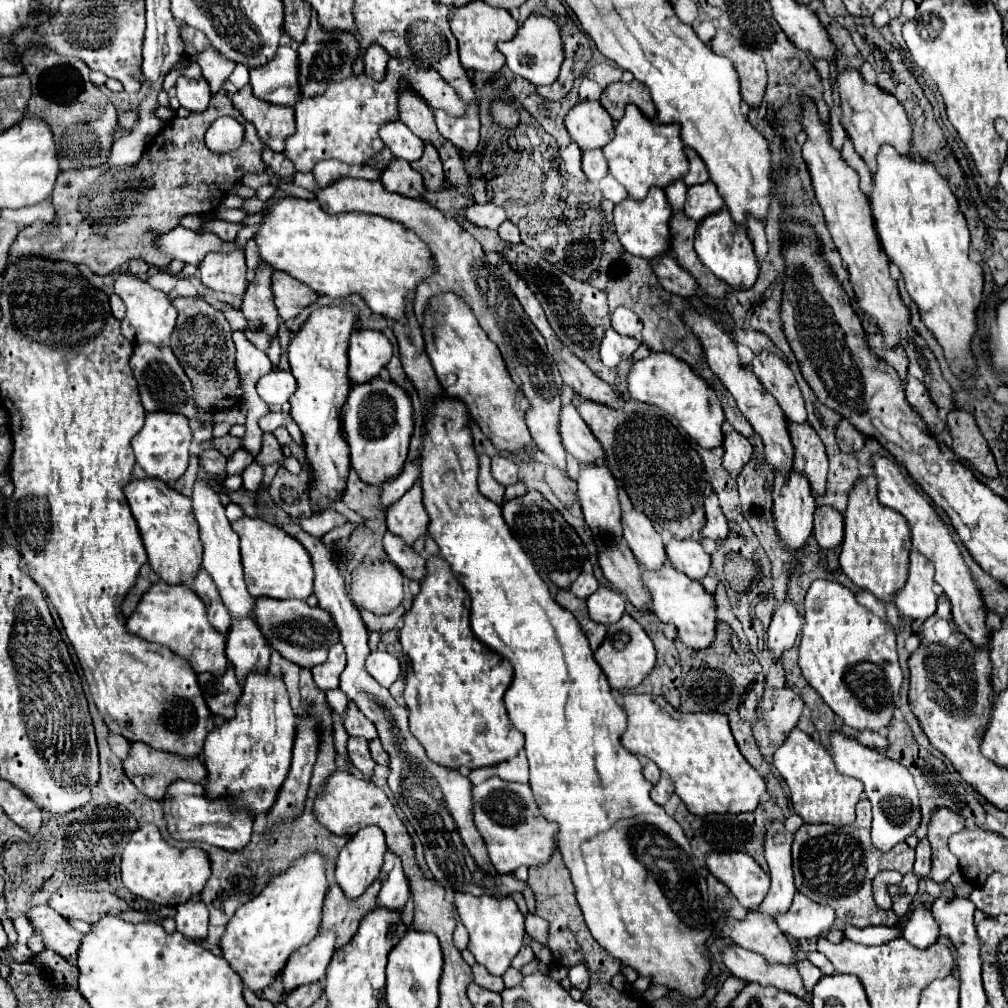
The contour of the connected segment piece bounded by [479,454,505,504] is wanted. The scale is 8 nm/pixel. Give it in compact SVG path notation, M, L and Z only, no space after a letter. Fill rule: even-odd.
M481 454L479 464L481 464L481 470L479 470L479 490L481 490L481 494L485 498L493 500L495 504L503 504L505 486L501 486L501 484L497 484L497 480L493 480L493 476L491 476L491 458Z

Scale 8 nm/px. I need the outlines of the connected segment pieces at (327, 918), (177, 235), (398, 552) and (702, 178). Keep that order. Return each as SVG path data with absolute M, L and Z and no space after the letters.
M377 880L357 900L345 898L337 884L329 886L327 896L325 896L325 904L323 904L321 930L323 932L325 930L333 930L335 932L337 948L343 948L357 934L357 928L359 928L359 922L363 920L363 916L369 914L377 906L375 904L375 896L377 896L377 888L379 886L381 884Z
M177 226L169 234L161 236L159 248L163 252L171 254L175 260L179 258L187 264L199 264L205 258L205 254L209 254L209 252L233 252L233 250L237 250L237 244L235 244L235 240L225 242L217 234L211 234L211 232L197 234L193 230Z
M387 532L383 538L383 546L385 552L389 556L389 560L393 560L393 564L397 564L397 568L401 570L401 574L409 580L417 580L421 582L427 574L425 570L425 558L421 558L411 546L407 546L399 536Z
M685 148L685 154L689 158L689 174L683 178L683 182L687 186L693 186L693 184L703 184L709 180L709 172L701 160L701 156L697 152L693 152L693 148Z

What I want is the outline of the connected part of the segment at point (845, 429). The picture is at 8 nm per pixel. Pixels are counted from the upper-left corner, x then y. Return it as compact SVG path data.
M841 420L839 428L837 428L837 444L841 448L841 452L853 452L853 450L861 450L865 444L865 436L849 422L849 420Z

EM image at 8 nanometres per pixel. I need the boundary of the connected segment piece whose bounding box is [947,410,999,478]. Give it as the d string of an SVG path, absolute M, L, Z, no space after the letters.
M951 410L947 414L947 426L953 438L951 450L961 460L967 460L975 470L983 472L989 478L997 478L999 470L995 458L975 424L973 414L965 410Z

